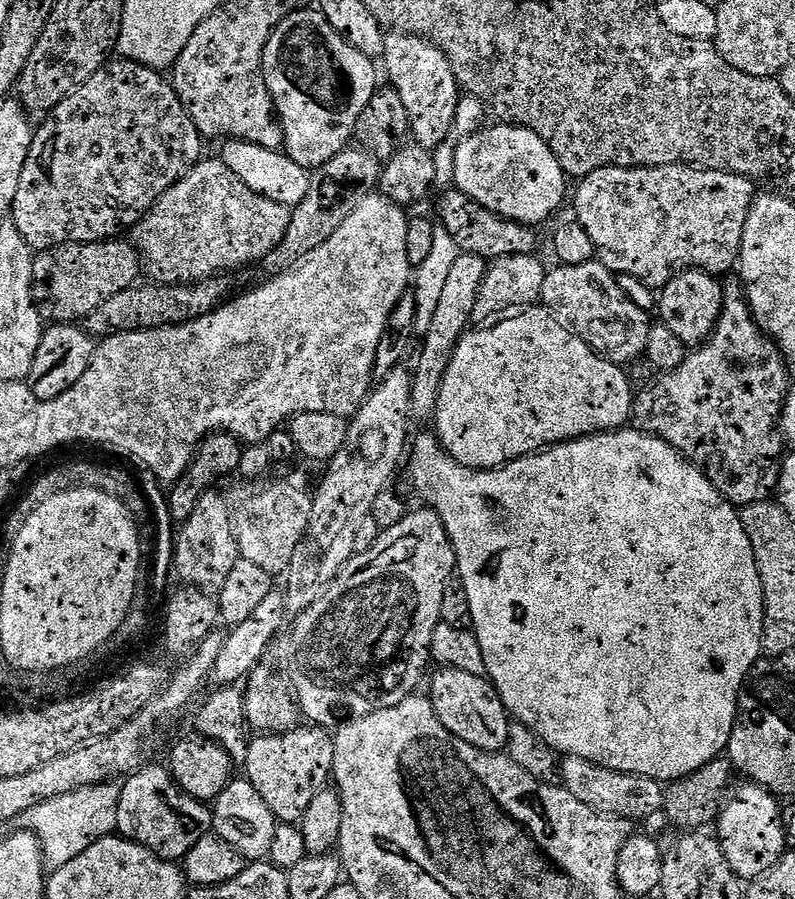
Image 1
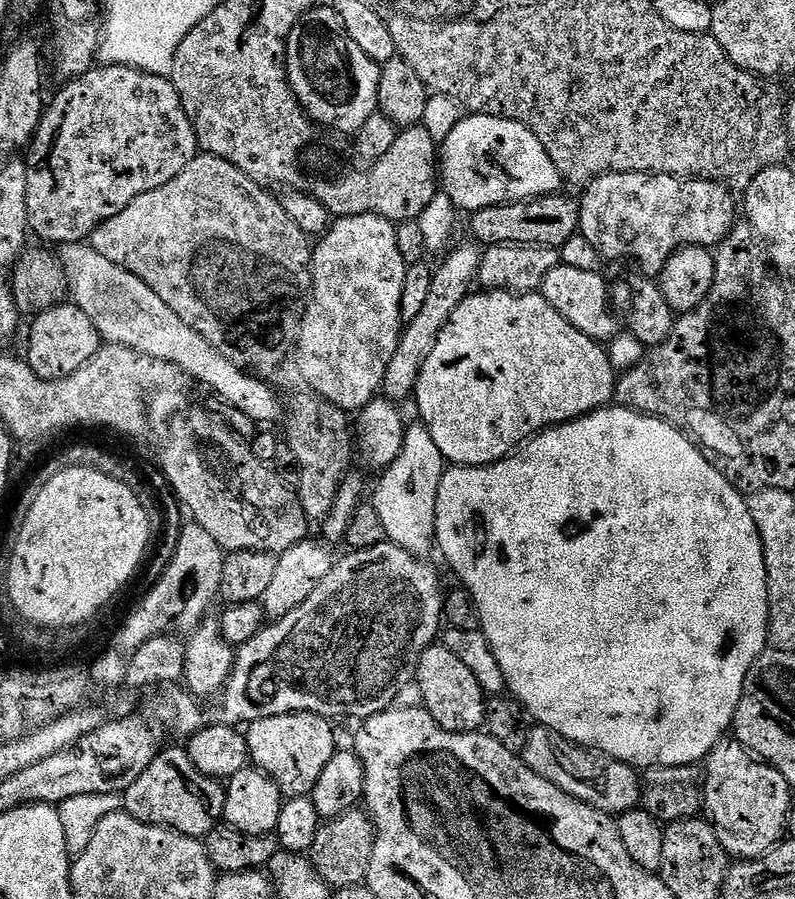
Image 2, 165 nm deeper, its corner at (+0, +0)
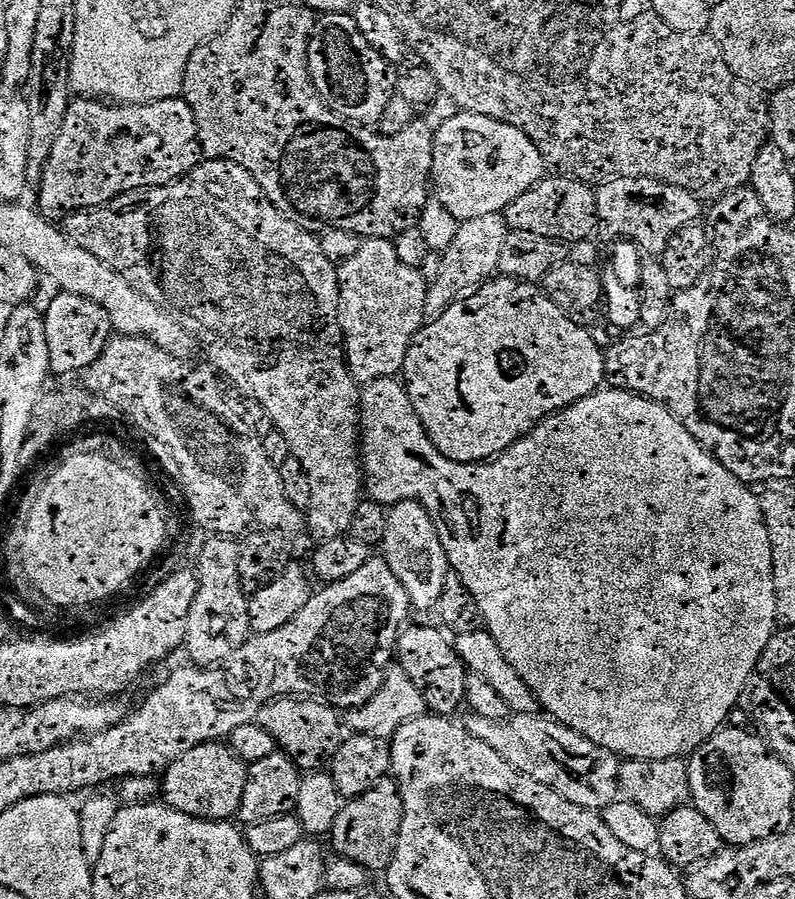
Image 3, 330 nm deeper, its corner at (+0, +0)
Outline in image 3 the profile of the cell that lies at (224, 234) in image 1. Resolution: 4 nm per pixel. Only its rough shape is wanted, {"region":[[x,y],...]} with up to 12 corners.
{"region":[[209,160],[62,229],[256,400],[352,527],[340,273]]}

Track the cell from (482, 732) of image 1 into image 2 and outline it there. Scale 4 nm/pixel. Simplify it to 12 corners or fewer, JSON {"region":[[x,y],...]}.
{"region":[[443,642],[414,682],[445,732],[479,732],[482,686]]}

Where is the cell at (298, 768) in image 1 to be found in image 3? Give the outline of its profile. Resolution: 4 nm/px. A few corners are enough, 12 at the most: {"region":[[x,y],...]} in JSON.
{"region":[[280,697],[257,727],[302,770],[316,770],[344,738],[331,705]]}

